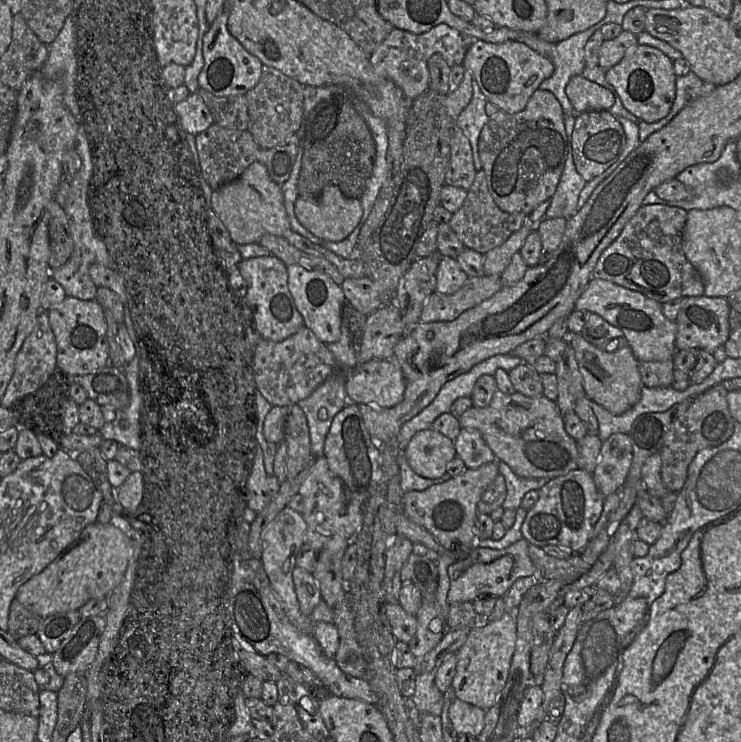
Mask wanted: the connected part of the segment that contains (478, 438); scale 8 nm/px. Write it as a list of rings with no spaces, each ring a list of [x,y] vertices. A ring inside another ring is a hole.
[[[462,428],[454,440],[454,445],[456,456],[467,468],[478,468],[496,460],[492,449],[477,429]]]

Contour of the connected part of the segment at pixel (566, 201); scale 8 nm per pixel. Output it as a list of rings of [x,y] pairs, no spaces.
[[[572,115],[565,117],[565,131],[567,134],[567,159],[556,188],[551,198],[551,204],[546,211],[545,218],[564,218],[569,220],[578,211],[578,201],[586,181],[578,173],[572,154],[572,133],[576,118]]]

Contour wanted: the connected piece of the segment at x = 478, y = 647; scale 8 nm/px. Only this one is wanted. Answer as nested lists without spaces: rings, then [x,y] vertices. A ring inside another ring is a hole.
[[[514,612],[505,613],[493,622],[472,627],[464,644],[456,651],[456,671],[451,687],[455,697],[487,711],[497,701],[508,679],[515,651],[517,622]]]

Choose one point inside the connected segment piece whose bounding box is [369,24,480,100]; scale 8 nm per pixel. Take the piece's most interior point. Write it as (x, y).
(402, 57)

